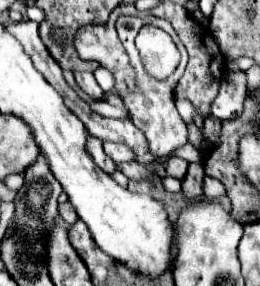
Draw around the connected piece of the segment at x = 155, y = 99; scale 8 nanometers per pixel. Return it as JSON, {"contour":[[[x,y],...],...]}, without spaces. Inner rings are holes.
{"contour":[[[154,16],[144,17],[144,19],[142,19],[142,17],[120,17],[118,23],[116,23],[116,29],[118,29],[118,35],[120,35],[122,45],[126,47],[128,55],[130,55],[130,61],[132,61],[132,65],[134,65],[134,69],[136,69],[136,79],[138,79],[138,89],[136,89],[134,93],[126,95],[124,103],[126,103],[128,111],[130,111],[130,115],[132,115],[132,123],[146,135],[150,153],[152,153],[156,159],[164,159],[164,157],[168,157],[172,151],[176,151],[178,147],[182,147],[182,145],[188,143],[186,123],[180,119],[176,107],[174,107],[174,97],[172,97],[174,83],[182,77],[184,67],[186,67],[186,63],[188,63],[188,53],[186,53],[186,49],[184,49],[184,45],[182,45],[172,25],[164,19]],[[146,23],[159,26],[166,31],[172,37],[174,43],[176,43],[180,53],[182,53],[182,59],[180,59],[178,69],[172,73],[172,77],[168,77],[168,79],[164,79],[164,81],[158,81],[158,79],[150,77],[144,68],[142,59],[140,59],[140,53],[138,53],[138,49],[136,49],[136,45],[134,45],[134,39],[136,39],[140,27],[146,25]]]}

